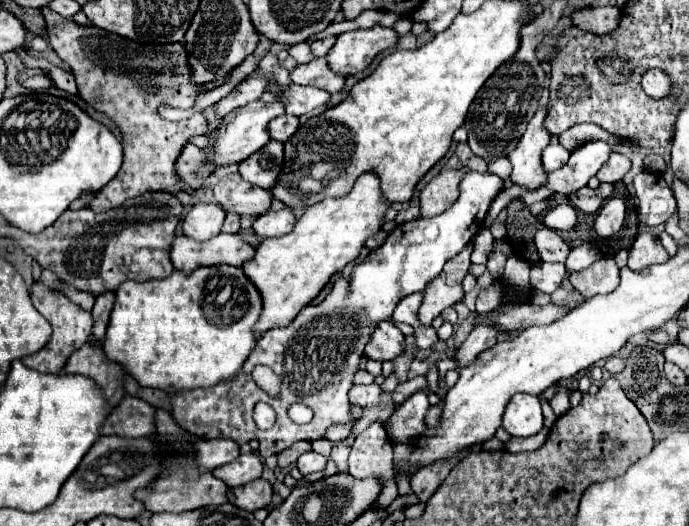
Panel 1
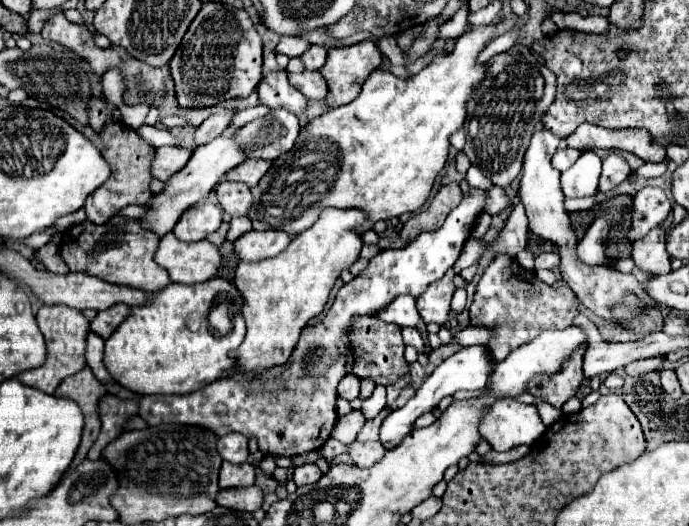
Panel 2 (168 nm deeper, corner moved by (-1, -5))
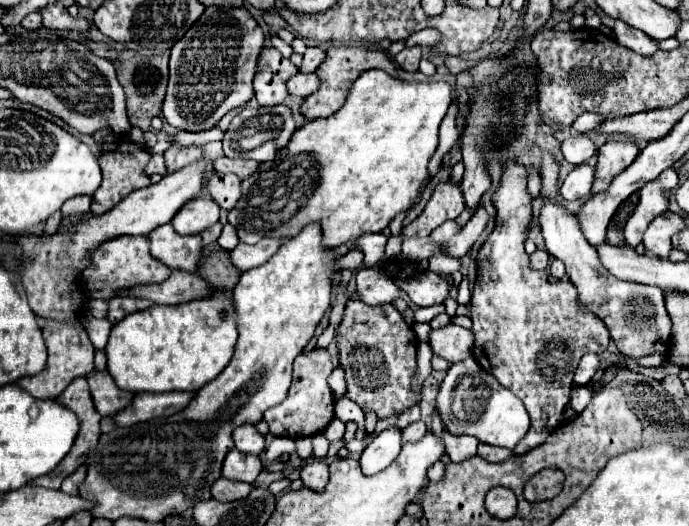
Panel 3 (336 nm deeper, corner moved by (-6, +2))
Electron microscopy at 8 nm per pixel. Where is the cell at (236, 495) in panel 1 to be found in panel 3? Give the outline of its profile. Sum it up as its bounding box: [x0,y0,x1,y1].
[210,478,252,502]

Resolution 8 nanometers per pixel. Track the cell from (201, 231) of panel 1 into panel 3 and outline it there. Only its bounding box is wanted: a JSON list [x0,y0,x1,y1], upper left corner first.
[172,198,220,236]

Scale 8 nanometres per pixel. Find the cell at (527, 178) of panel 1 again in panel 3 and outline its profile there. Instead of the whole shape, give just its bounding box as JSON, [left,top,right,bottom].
[540,152,672,358]

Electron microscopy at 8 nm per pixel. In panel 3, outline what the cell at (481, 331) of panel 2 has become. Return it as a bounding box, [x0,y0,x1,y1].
[428,324,472,362]

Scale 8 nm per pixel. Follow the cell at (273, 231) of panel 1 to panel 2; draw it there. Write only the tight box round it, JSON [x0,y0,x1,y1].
[235,229,291,261]

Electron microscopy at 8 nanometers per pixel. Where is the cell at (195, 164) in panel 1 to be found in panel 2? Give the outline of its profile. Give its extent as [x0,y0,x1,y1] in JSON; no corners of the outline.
[155,147,193,181]

